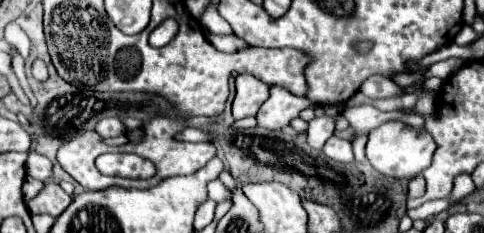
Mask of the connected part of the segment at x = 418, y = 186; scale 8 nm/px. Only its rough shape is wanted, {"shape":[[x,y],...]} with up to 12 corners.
{"shape":[[422,174],[414,176],[408,184],[408,198],[426,192]]}

